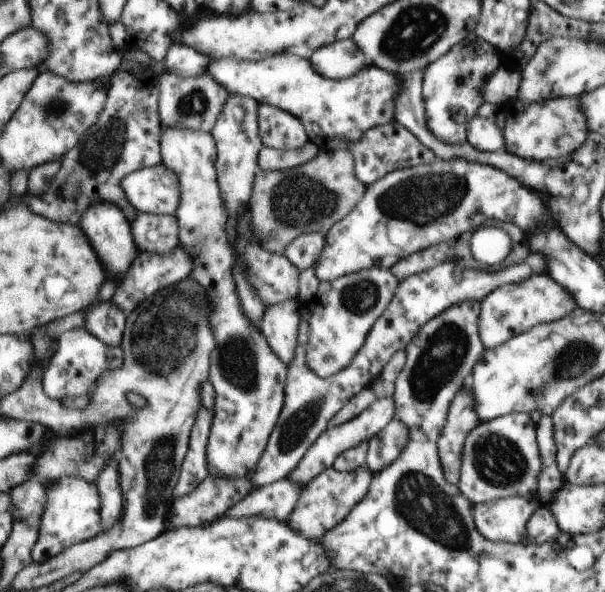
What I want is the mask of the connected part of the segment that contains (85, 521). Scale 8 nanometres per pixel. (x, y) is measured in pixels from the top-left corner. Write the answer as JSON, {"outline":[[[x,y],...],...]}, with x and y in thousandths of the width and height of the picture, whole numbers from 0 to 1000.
{"outline":[[[107,804],[101,811],[81,814],[81,850],[71,870],[68,907],[56,927],[56,948],[74,951],[94,938],[112,931],[114,924],[159,909],[170,899],[170,860],[164,819],[139,806]]]}

